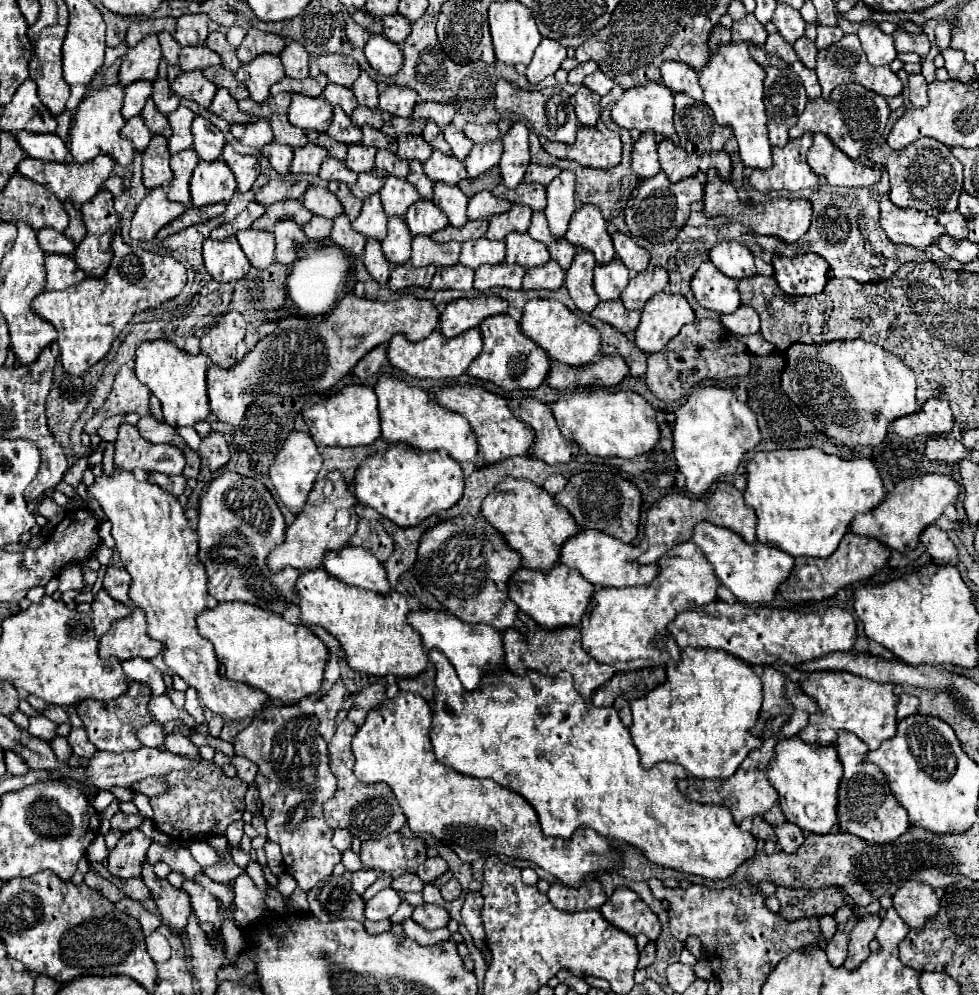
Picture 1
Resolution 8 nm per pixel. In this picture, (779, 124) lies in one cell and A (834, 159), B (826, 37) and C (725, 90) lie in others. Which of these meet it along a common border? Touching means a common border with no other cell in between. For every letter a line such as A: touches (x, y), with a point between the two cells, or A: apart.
A: apart
B: apart
C: touches (765, 109)

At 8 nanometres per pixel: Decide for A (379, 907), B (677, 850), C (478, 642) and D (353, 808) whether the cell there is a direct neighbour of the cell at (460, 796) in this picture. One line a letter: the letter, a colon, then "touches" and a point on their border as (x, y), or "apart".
A: apart
B: touches (509, 789)
C: apart
D: touches (375, 782)

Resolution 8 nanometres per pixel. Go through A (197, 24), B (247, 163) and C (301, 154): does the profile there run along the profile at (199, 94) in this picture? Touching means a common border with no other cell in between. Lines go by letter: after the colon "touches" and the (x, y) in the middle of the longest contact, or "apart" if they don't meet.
A: apart
B: apart
C: apart

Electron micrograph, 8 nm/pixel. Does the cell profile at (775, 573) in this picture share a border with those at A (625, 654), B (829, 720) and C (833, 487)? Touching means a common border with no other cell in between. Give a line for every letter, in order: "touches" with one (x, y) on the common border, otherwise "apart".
A: touches (708, 561)
B: apart
C: touches (777, 547)

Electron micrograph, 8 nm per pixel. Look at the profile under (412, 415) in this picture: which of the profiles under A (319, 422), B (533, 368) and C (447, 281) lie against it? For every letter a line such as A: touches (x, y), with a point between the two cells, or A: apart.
A: touches (378, 410)
B: apart
C: apart

